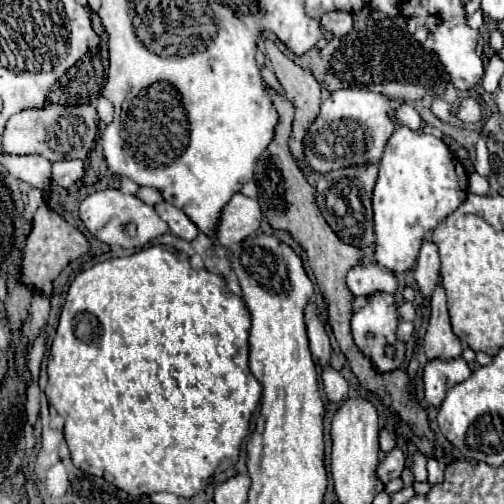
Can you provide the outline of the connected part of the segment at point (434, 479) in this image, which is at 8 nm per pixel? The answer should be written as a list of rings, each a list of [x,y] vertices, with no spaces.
[[[428,459],[428,483],[436,485],[436,483],[442,483],[442,479],[444,479],[444,473],[440,463],[436,459]]]

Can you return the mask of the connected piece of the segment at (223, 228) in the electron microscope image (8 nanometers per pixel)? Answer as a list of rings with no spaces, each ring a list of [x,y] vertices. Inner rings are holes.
[[[234,193],[220,213],[220,221],[214,231],[214,237],[224,247],[232,243],[240,243],[242,239],[258,231],[260,219],[262,219],[262,211],[258,201],[242,193]]]

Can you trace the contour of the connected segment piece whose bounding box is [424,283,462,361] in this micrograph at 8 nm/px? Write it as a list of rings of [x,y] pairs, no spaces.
[[[440,283],[430,301],[430,321],[424,335],[424,353],[428,361],[456,359],[462,355],[462,343],[452,333],[450,315],[446,309],[446,293]]]

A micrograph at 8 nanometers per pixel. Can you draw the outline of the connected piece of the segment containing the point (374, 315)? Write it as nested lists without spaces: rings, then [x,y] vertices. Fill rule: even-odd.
[[[374,293],[372,297],[368,297],[368,305],[364,309],[356,311],[354,317],[352,317],[352,335],[354,335],[354,341],[356,341],[356,345],[366,355],[370,355],[370,359],[376,363],[376,369],[380,369],[380,373],[386,373],[386,371],[394,371],[394,369],[404,367],[404,343],[398,341],[396,327],[398,327],[396,301],[388,293]],[[386,345],[392,345],[396,349],[394,357],[388,357],[384,353]]]

